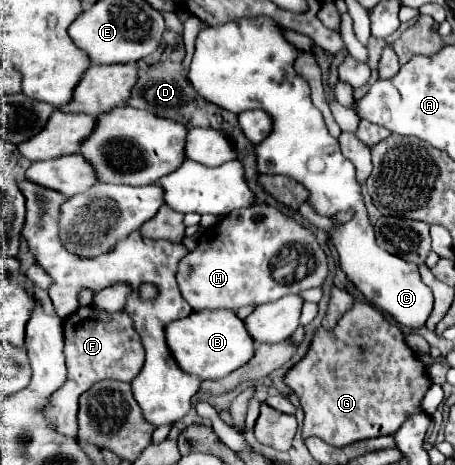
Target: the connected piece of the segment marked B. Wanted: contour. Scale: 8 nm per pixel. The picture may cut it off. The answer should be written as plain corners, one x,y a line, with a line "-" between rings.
202,310
170,322
166,326
166,342
178,368
200,380
220,380
246,364
254,354
254,342
246,332
244,322
232,310

